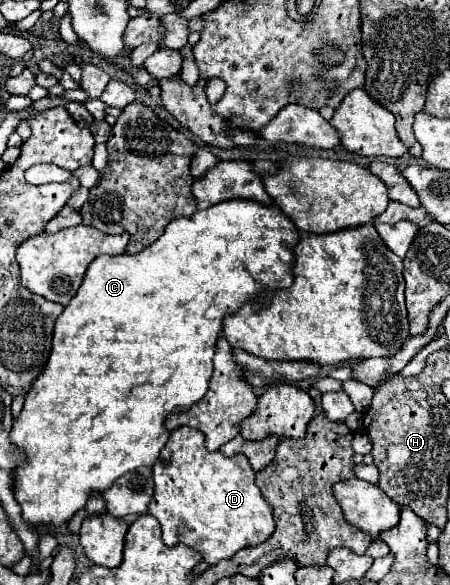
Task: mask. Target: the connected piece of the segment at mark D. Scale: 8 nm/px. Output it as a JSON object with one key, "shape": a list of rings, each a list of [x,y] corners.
{"shape":[[[179,427],[171,433],[161,457],[153,465],[153,479],[155,493],[153,501],[149,503],[149,515],[161,523],[163,543],[167,547],[183,543],[201,553],[207,565],[217,565],[223,559],[231,559],[239,549],[261,545],[273,535],[273,507],[263,499],[259,487],[255,485],[255,473],[249,461],[243,455],[225,457],[219,451],[209,453],[205,447],[205,437],[197,429]]]}

